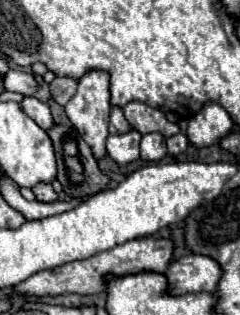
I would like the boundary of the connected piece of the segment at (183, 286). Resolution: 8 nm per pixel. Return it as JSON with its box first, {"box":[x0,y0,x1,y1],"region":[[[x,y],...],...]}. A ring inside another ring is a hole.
{"box":[166,255,222,293],"region":[[[184,255],[180,259],[174,259],[166,271],[166,277],[170,279],[172,293],[198,293],[198,291],[210,291],[214,293],[218,289],[222,267],[216,259],[208,255]]]}

